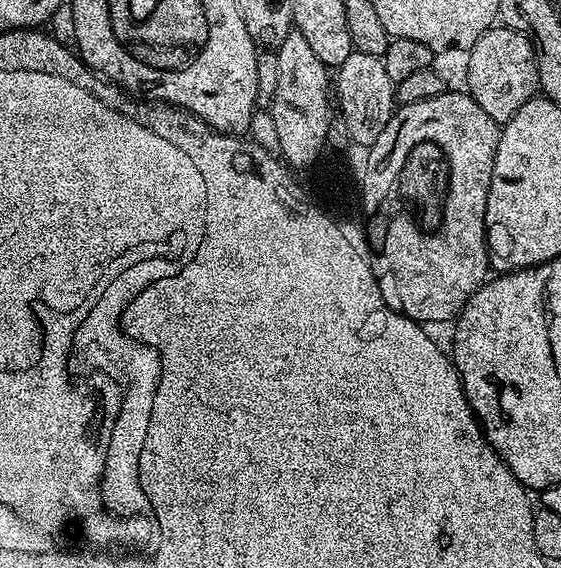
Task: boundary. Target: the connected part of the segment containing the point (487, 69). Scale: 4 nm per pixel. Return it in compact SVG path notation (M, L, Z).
M495 26L488 29L471 46L468 59L470 59L470 65L466 68L465 91L478 103L480 110L484 110L484 114L488 114L488 118L499 122L511 120L516 114L516 110L520 110L520 106L524 106L524 102L534 99L539 91L537 60L534 57L534 48L529 39L524 34L517 33L516 30L505 26Z

